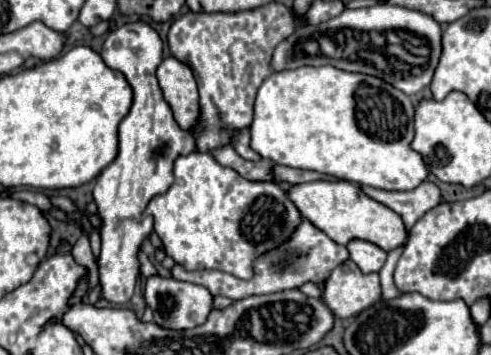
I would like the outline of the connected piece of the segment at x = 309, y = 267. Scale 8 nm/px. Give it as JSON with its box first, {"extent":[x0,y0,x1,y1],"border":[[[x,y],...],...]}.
{"extent":[171,219,349,301],"border":[[[303,219],[303,223],[299,225],[299,231],[295,231],[295,235],[291,235],[291,239],[287,243],[283,243],[283,247],[269,251],[267,255],[261,255],[259,259],[255,259],[255,263],[253,263],[255,275],[249,281],[237,279],[223,271],[185,271],[181,265],[175,265],[171,275],[179,281],[203,285],[211,291],[211,295],[223,295],[223,297],[237,301],[237,299],[245,299],[251,295],[265,295],[265,293],[275,293],[275,291],[283,291],[283,289],[297,289],[307,281],[321,283],[327,279],[331,269],[335,269],[345,259],[349,259],[349,255],[343,245],[335,243],[321,229],[317,229],[313,223]]]}

